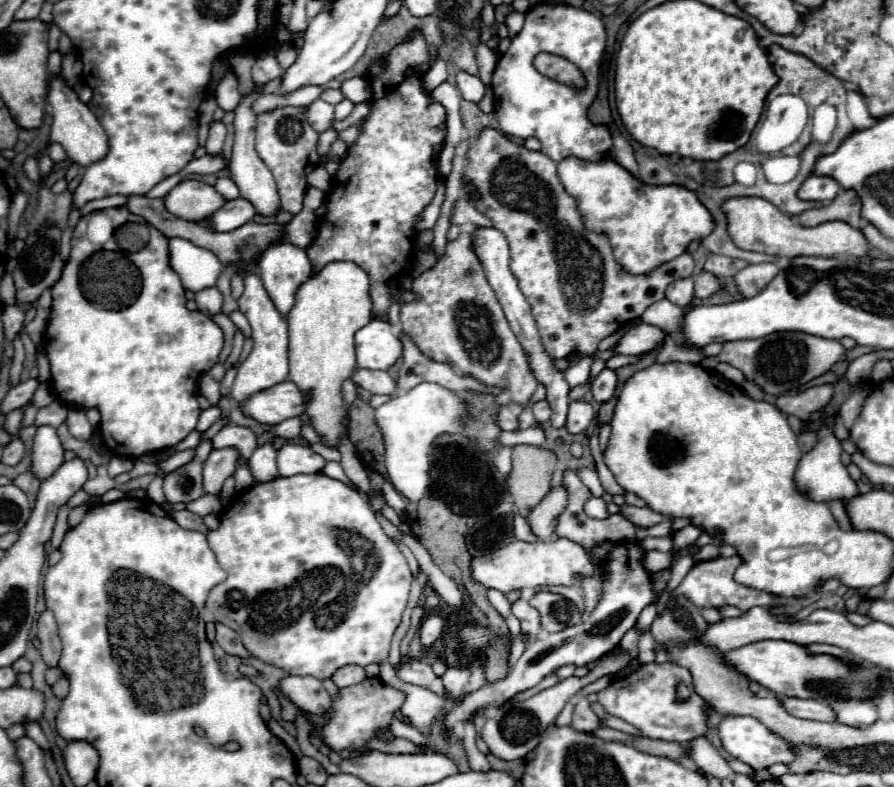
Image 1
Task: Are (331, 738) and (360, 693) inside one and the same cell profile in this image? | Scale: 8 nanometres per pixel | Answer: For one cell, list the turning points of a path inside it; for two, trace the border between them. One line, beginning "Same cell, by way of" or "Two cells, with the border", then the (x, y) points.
Same cell, by way of (351, 719)

